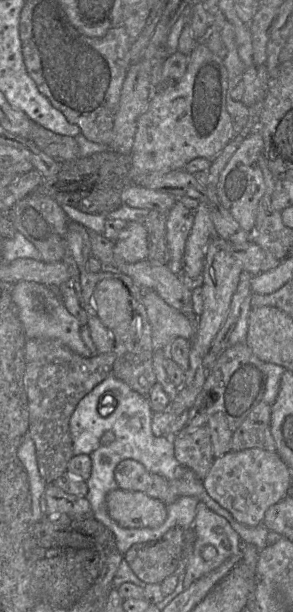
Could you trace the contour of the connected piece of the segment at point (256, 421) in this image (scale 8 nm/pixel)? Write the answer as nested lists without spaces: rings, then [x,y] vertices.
[[[261,401],[233,433],[231,451],[259,448],[276,452],[276,443],[271,434],[270,422],[271,405]]]

